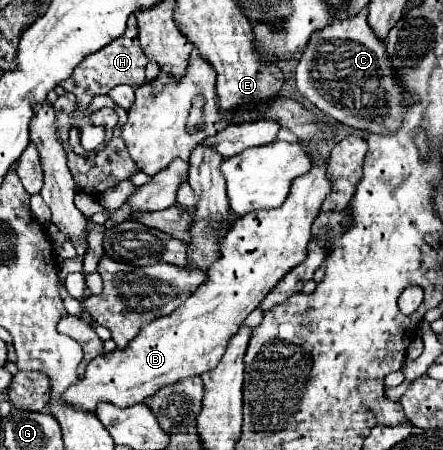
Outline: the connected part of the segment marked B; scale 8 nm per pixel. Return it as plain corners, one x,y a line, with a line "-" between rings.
318,158
314,160
312,170
294,180
292,190
280,208
250,212
232,224
230,232
224,236
220,260
208,270
206,284
172,314
144,324
128,348
116,348
114,352
106,352
92,360
84,378
76,380
76,384
64,392
64,400
92,414
102,402
126,408
142,404
168,384
216,368
228,340
238,332
246,316
260,306
286,272
306,258
306,246
312,238
310,226
330,190
326,166
322,166

